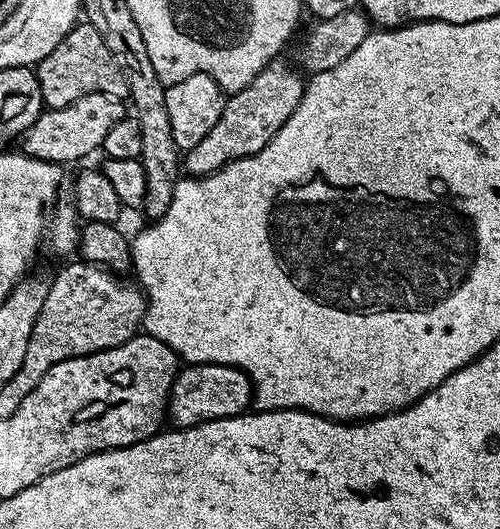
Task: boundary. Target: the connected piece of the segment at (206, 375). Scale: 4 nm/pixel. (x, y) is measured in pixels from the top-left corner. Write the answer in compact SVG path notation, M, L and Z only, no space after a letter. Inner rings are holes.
M211 362L190 364L179 369L170 389L168 418L175 427L198 426L201 422L211 422L221 418L231 418L247 413L254 396L250 377L234 366L217 366Z

